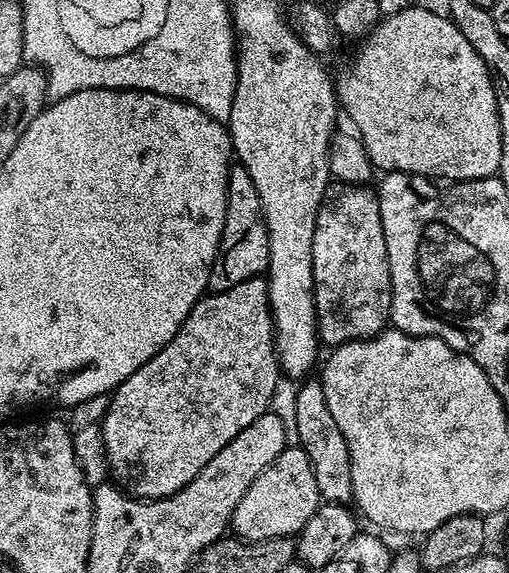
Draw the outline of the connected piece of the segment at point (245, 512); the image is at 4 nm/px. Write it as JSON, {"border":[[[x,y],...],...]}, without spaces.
{"border":[[[288,445],[280,453],[280,457],[276,457],[276,461],[268,465],[268,469],[264,469],[264,473],[260,473],[260,477],[256,477],[252,485],[248,485],[248,493],[240,497],[240,505],[236,505],[232,513],[230,527],[237,538],[244,539],[247,543],[259,543],[276,537],[294,537],[304,529],[304,525],[308,525],[308,517],[316,513],[322,502],[322,494],[316,489],[316,473],[312,469],[312,461],[308,461],[308,453],[304,453],[300,446]]]}

